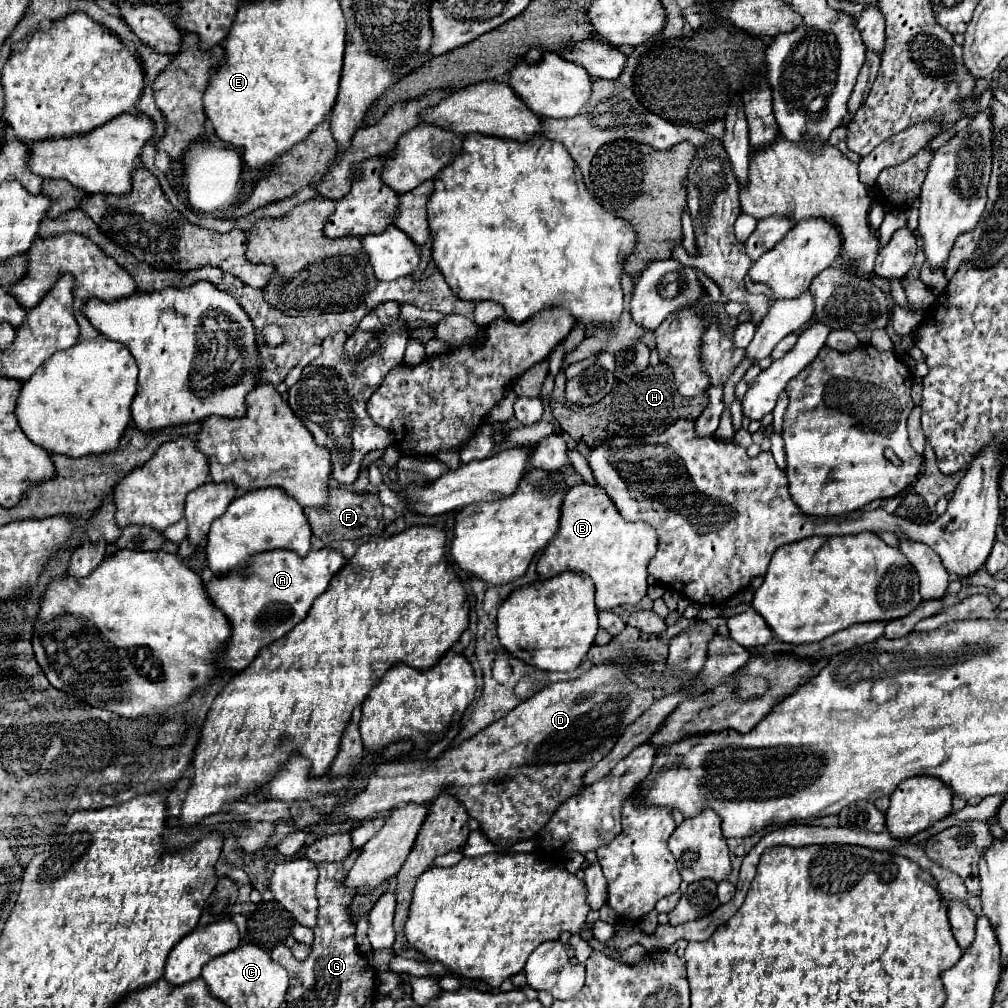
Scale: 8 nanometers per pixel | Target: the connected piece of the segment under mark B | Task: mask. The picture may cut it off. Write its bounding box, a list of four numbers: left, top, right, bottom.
[537,483,657,609]

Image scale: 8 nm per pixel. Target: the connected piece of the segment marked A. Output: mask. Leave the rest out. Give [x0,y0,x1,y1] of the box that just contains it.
[205,547,345,671]

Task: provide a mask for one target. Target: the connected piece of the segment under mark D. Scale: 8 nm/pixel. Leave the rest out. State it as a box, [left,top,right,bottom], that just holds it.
[251,655,653,857]

